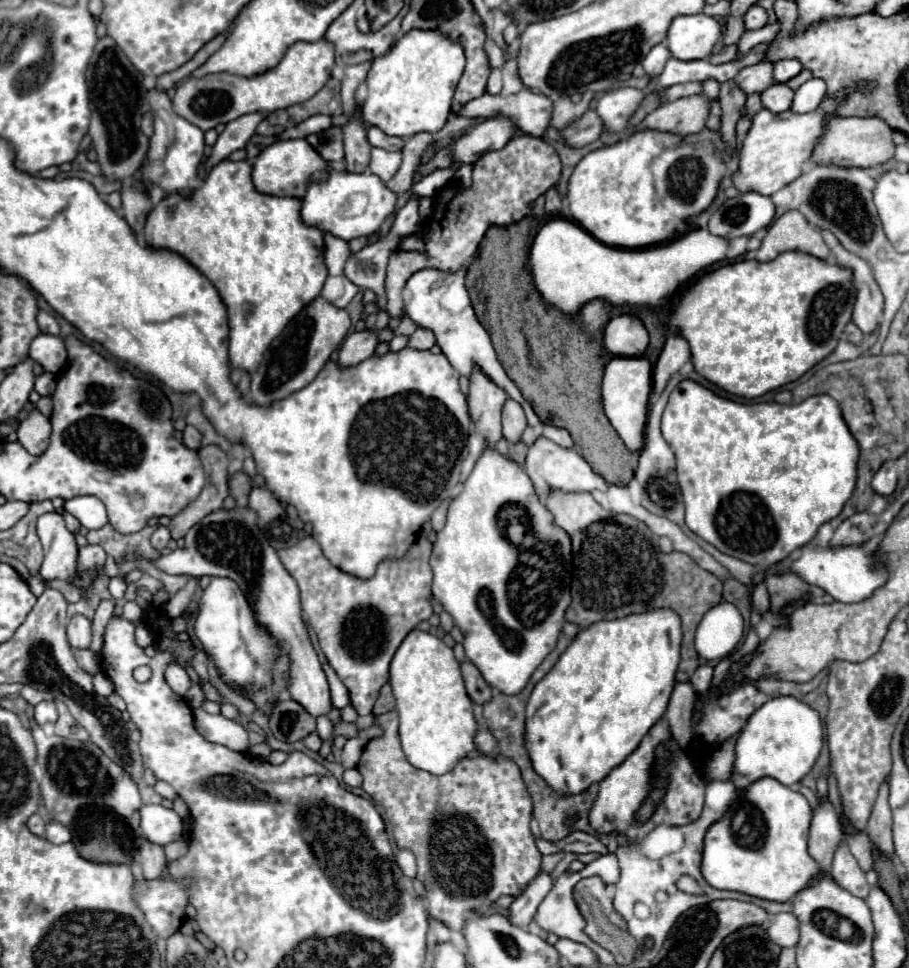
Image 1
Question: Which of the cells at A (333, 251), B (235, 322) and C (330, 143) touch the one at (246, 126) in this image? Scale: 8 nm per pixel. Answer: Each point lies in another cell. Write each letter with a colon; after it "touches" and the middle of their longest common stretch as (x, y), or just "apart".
A: apart
B: touches (217, 163)
C: apart

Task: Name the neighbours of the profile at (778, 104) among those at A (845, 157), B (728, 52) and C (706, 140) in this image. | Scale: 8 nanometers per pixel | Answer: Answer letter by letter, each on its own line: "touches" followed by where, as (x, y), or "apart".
A: apart
B: apart
C: apart

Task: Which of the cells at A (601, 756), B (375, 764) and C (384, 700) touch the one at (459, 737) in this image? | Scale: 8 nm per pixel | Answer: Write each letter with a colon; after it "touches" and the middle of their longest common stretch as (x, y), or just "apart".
A: apart
B: touches (409, 761)
C: touches (392, 694)

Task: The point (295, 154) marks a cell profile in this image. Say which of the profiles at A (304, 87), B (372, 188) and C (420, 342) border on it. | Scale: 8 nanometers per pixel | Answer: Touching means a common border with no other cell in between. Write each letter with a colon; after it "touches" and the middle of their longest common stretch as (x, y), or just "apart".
A: apart
B: touches (315, 180)
C: apart

